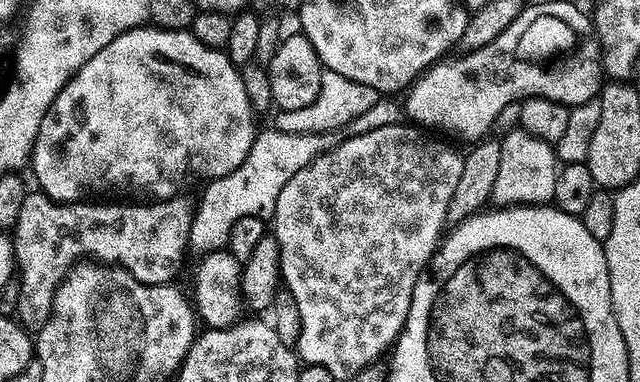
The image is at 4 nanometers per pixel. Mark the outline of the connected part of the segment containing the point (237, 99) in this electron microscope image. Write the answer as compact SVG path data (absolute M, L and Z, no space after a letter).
M139 27L120 34L108 47L96 51L88 63L84 63L69 83L56 95L50 110L40 123L40 131L34 140L32 166L34 177L38 180L37 188L54 201L79 203L85 197L102 197L111 193L114 197L134 197L130 199L169 199L179 192L178 184L185 177L206 177L213 179L231 173L244 161L256 136L254 118L256 112L250 105L244 89L239 66L230 62L230 57L221 48L205 45L194 34L181 29L160 29L157 27Z

